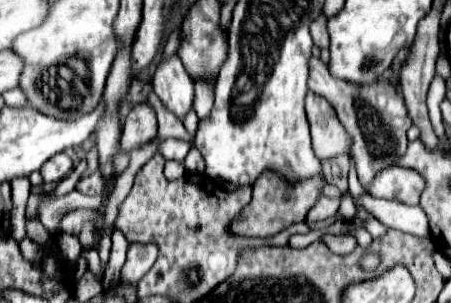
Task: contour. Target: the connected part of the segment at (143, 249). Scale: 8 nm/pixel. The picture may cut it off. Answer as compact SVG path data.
M131 244L127 252L127 262L121 268L121 286L135 286L157 260L155 244Z

